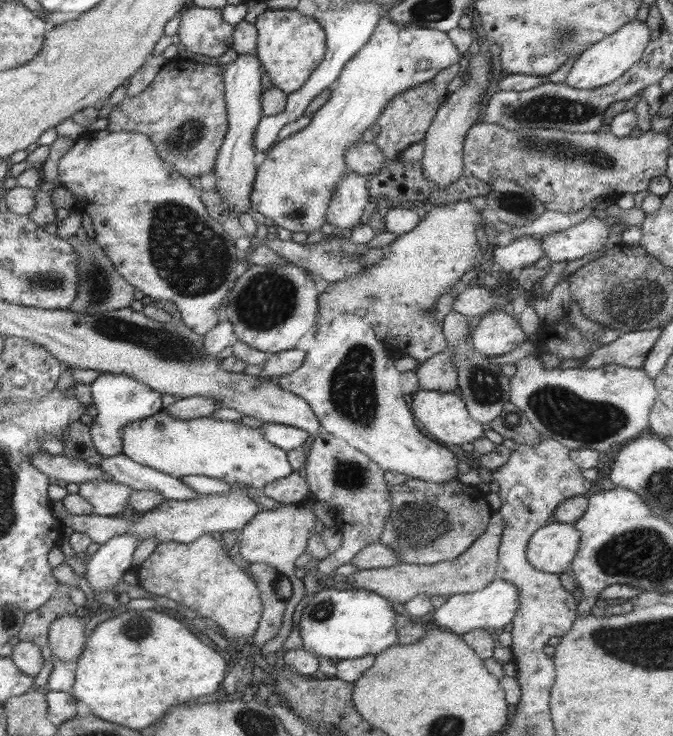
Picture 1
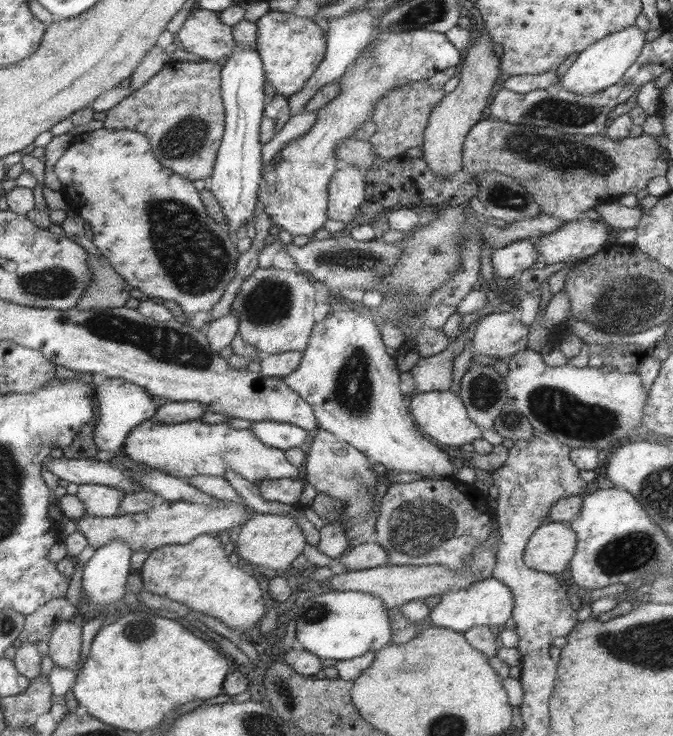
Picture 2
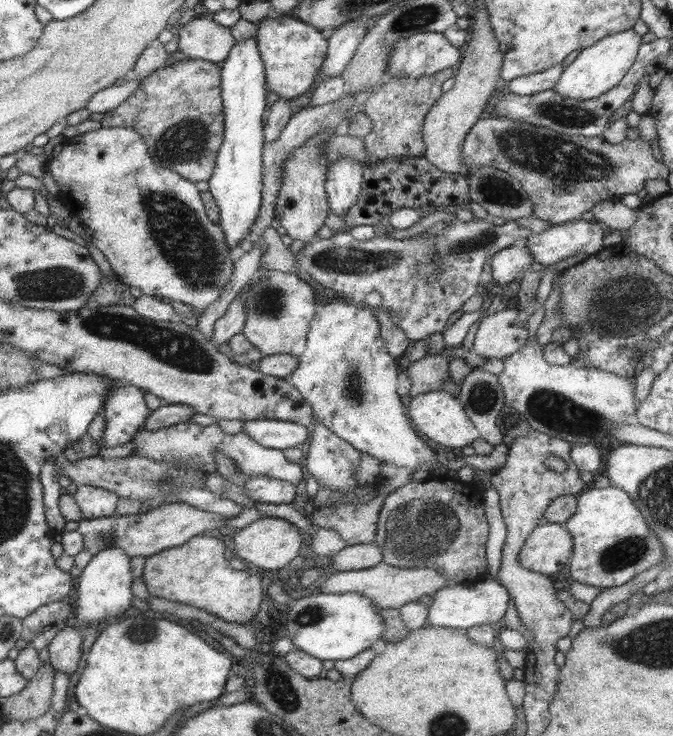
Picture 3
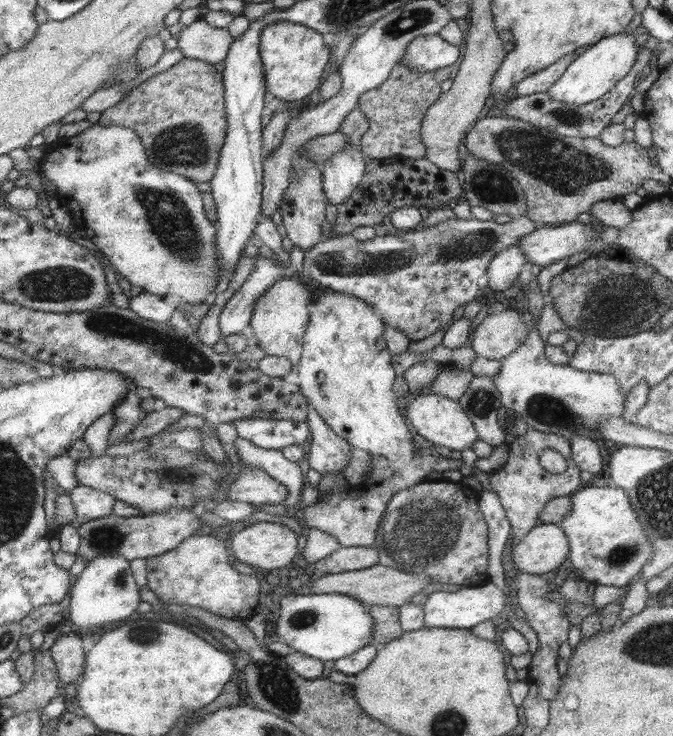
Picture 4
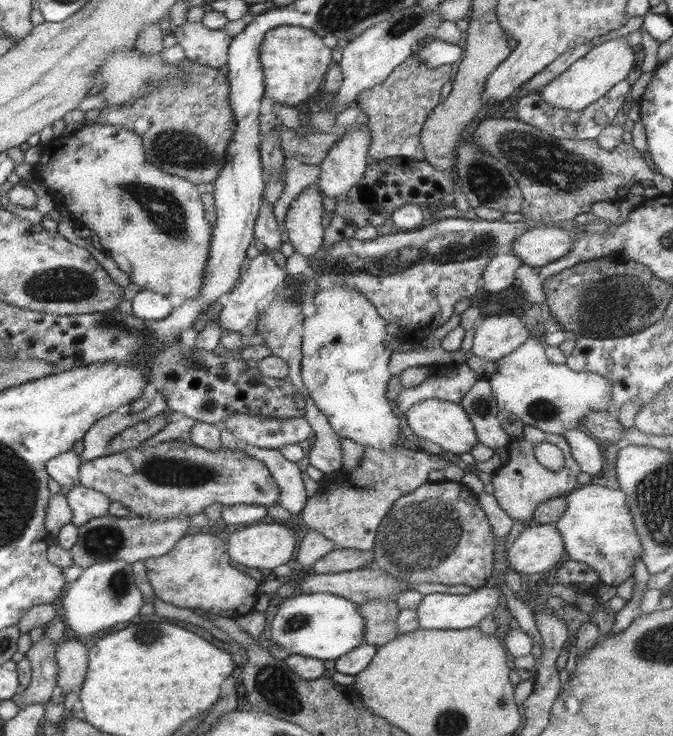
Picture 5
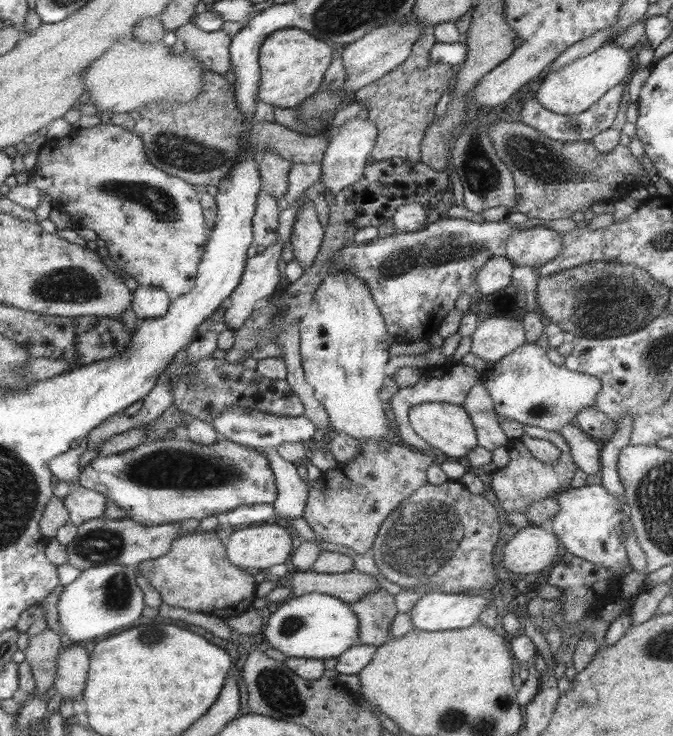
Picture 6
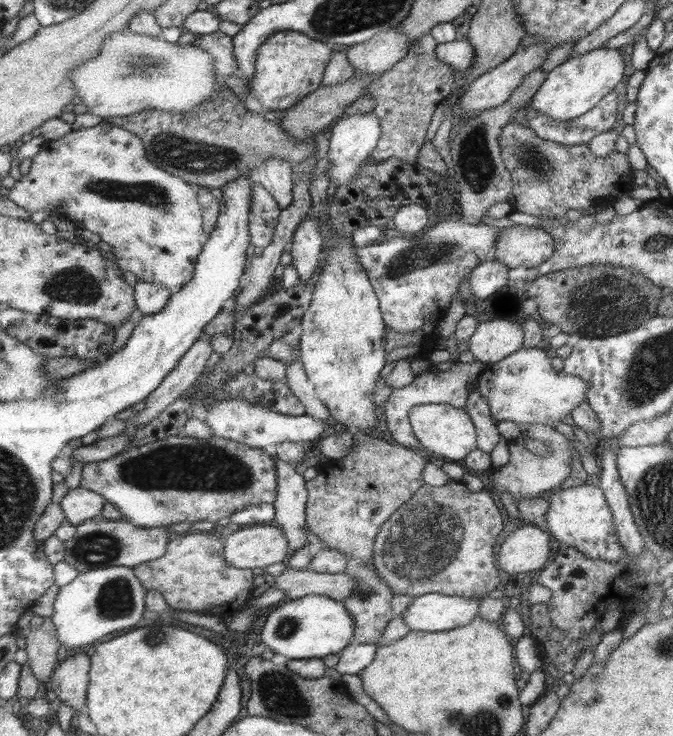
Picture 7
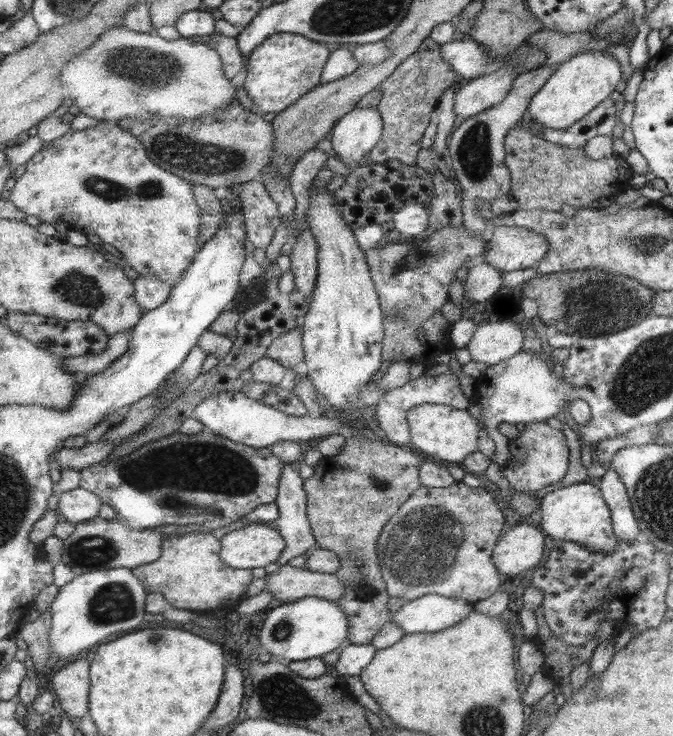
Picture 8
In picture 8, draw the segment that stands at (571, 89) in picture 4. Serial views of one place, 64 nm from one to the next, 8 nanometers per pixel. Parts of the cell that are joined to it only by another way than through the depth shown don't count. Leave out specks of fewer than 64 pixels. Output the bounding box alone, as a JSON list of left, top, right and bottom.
[527,51,621,129]

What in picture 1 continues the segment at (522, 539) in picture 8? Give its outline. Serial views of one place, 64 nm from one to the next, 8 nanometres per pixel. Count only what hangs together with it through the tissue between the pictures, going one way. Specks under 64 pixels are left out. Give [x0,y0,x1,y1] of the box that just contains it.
[526,520,579,576]

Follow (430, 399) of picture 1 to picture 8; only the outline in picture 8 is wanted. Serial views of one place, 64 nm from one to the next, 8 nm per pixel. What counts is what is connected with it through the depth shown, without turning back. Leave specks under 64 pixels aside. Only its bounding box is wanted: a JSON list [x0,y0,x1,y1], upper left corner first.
[405,404,478,465]

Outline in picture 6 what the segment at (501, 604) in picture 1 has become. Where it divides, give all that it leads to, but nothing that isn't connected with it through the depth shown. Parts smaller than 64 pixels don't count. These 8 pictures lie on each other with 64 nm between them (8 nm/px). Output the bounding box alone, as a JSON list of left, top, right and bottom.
[409,590,491,632]

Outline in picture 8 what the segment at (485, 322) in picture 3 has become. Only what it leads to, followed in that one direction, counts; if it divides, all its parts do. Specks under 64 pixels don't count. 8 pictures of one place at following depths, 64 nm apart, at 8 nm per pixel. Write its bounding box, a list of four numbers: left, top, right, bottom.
[466,321,524,366]

